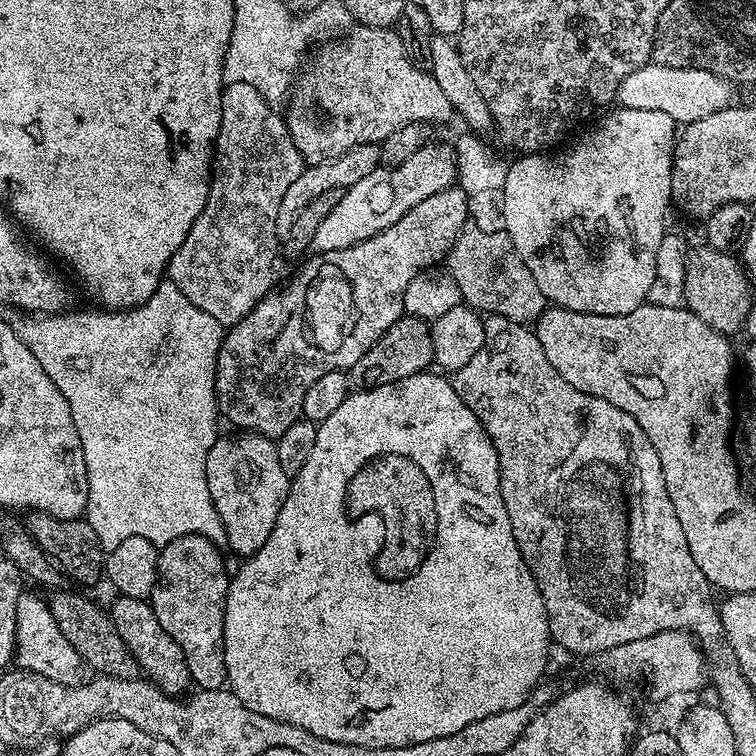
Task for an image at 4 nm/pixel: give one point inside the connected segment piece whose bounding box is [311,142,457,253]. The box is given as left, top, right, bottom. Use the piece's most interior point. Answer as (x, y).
(368, 207)

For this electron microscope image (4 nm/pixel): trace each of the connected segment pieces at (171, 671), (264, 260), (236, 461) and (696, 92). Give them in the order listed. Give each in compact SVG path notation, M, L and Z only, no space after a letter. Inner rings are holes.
M117 595L115 599L112 608L110 607L112 622L118 634L121 635L122 642L137 660L139 671L168 696L180 696L187 693L192 684L192 675L186 666L186 658L178 642L174 642L174 638L170 638L166 630L162 630L158 622L158 614L154 614L151 603L147 599L139 600L122 595Z
M246 82L225 84L222 122L214 141L212 181L206 206L202 206L202 214L198 214L194 226L190 226L186 242L178 246L174 258L168 263L166 276L171 284L178 286L198 310L206 310L210 318L218 318L218 322L225 326L237 324L254 310L263 296L273 291L272 267L276 264L276 256L278 260L278 206L282 206L290 182L298 179L306 167L302 154L298 154L298 146L294 146L290 138L285 117L276 112L279 111L268 104L254 86L246 86Z
M241 431L217 439L206 458L206 486L224 527L224 540L240 558L253 556L270 538L278 510L286 502L290 478L278 463L276 445L259 432Z
M655 62L642 65L618 86L616 100L619 107L630 110L662 110L670 114L677 125L693 124L733 103L733 85L721 76L697 68L671 68Z

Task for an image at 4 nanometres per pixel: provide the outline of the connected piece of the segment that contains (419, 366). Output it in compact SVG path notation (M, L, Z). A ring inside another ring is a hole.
M405 314L398 322L394 322L394 326L390 326L390 330L382 334L382 338L378 338L378 342L374 342L370 350L366 350L366 354L362 354L362 358L358 358L358 362L354 362L352 368L347 369L349 389L377 388L413 376L415 372L431 369L434 364L433 354L432 329L429 321Z

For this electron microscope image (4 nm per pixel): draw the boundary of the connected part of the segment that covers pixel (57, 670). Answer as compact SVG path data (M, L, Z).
M28 591L21 595L18 602L14 664L17 669L30 672L33 676L41 676L71 688L88 684L94 678L93 670L89 668L81 654L70 646L70 642L58 628L52 617L49 601Z

